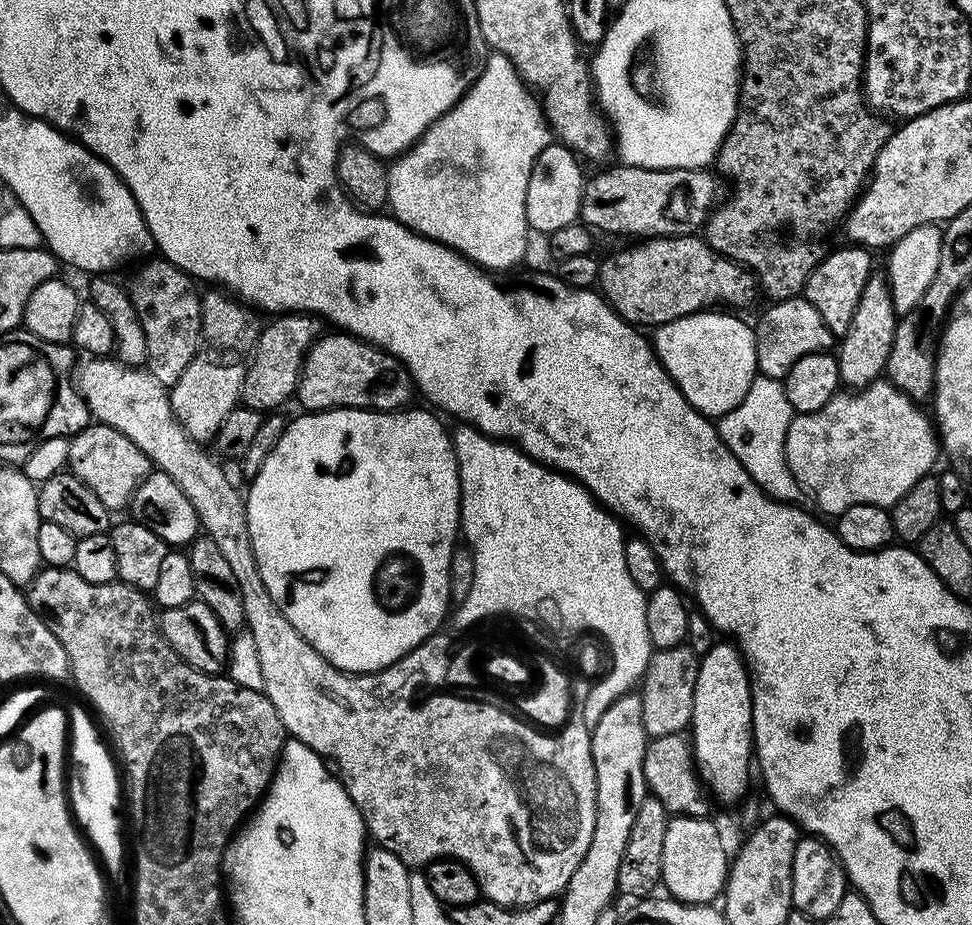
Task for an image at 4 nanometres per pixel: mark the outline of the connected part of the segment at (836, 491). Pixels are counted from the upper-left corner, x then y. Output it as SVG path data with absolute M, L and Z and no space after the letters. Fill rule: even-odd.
M887 378L875 380L859 390L844 390L833 396L822 410L793 415L786 434L784 453L798 482L804 485L811 499L830 516L859 504L873 504L891 509L923 476L929 475L942 452L938 432L921 405L912 400Z

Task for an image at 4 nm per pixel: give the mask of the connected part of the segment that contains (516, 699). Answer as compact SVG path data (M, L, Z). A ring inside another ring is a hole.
M460 426L451 437L460 471L460 532L463 539L464 536L468 539L466 547L472 552L474 564L473 585L466 600L455 609L456 624L468 628L480 620L476 639L476 652L480 652L480 656L478 662L468 668L472 672L468 674L468 682L460 682L454 670L448 670L446 682L446 670L438 670L438 686L444 686L442 690L446 690L446 694L458 692L468 698L490 700L510 712L527 714L530 722L536 722L534 710L524 710L522 702L534 699L544 702L536 698L536 690L544 690L548 680L554 686L554 692L550 691L554 698L546 700L554 702L550 706L574 704L574 694L566 688L568 676L551 657L552 644L561 640L561 650L572 652L573 662L580 667L577 678L596 683L582 705L585 724L596 724L618 697L629 695L639 685L654 651L650 630L646 630L648 598L641 588L634 586L634 578L630 578L630 570L626 570L626 532L620 529L621 521L579 480L532 460L515 443L487 436L471 426ZM508 620L512 620L512 632L516 635L513 645L504 641L508 636Z

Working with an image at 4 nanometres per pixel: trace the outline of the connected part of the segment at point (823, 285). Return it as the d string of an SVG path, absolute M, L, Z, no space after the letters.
M847 246L836 248L827 253L810 274L802 296L822 314L822 322L832 331L833 337L839 338L850 330L850 322L854 322L854 310L858 310L858 302L862 298L862 290L866 290L866 282L874 271L873 253L863 246Z

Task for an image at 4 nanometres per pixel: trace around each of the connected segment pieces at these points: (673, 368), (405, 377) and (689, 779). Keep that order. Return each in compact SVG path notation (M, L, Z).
M701 310L693 315L675 319L674 322L657 325L652 332L652 345L664 369L682 390L683 396L690 404L709 418L719 418L734 410L746 398L753 384L753 378L759 373L756 331L753 325L746 324L742 319L734 316L735 313L724 312L727 311Z
M332 330L329 336L317 338L305 354L294 396L308 412L328 412L331 408L394 412L407 405L404 403L412 392L414 396L412 376L396 357L343 330Z
M684 732L653 736L649 739L644 759L644 777L649 793L656 796L658 802L662 802L662 806L666 806L672 816L707 817L708 811L714 806L696 769L692 745Z

